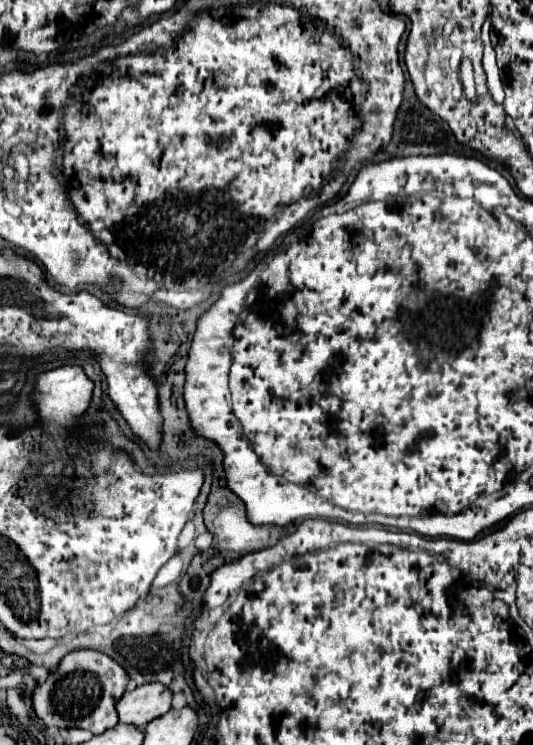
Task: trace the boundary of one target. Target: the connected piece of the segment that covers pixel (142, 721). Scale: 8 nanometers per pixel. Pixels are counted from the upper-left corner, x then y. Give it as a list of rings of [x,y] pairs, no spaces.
[[[146,682],[132,688],[118,702],[120,722],[146,726],[146,722],[166,714],[172,708],[172,690],[160,682]]]

